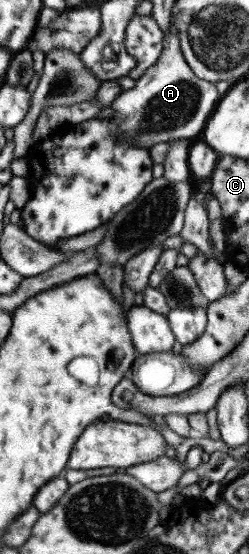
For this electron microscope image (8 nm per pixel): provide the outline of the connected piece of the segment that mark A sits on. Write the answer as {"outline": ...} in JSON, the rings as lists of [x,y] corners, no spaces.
{"outline":[[[170,23],[168,30],[163,36],[162,51],[154,65],[142,72],[132,88],[120,92],[111,101],[114,113],[109,119],[114,129],[111,133],[114,142],[148,149],[160,142],[198,139],[207,116],[221,98],[214,83],[198,79],[184,61],[176,27]]]}

